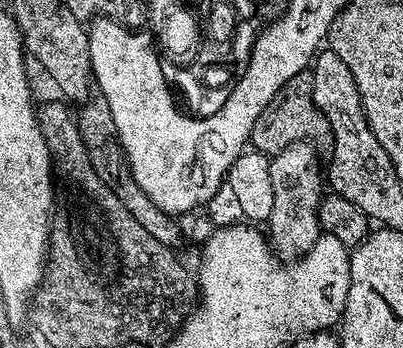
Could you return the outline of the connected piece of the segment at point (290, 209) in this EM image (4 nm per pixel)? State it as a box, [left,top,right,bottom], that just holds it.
[268,140,324,259]

